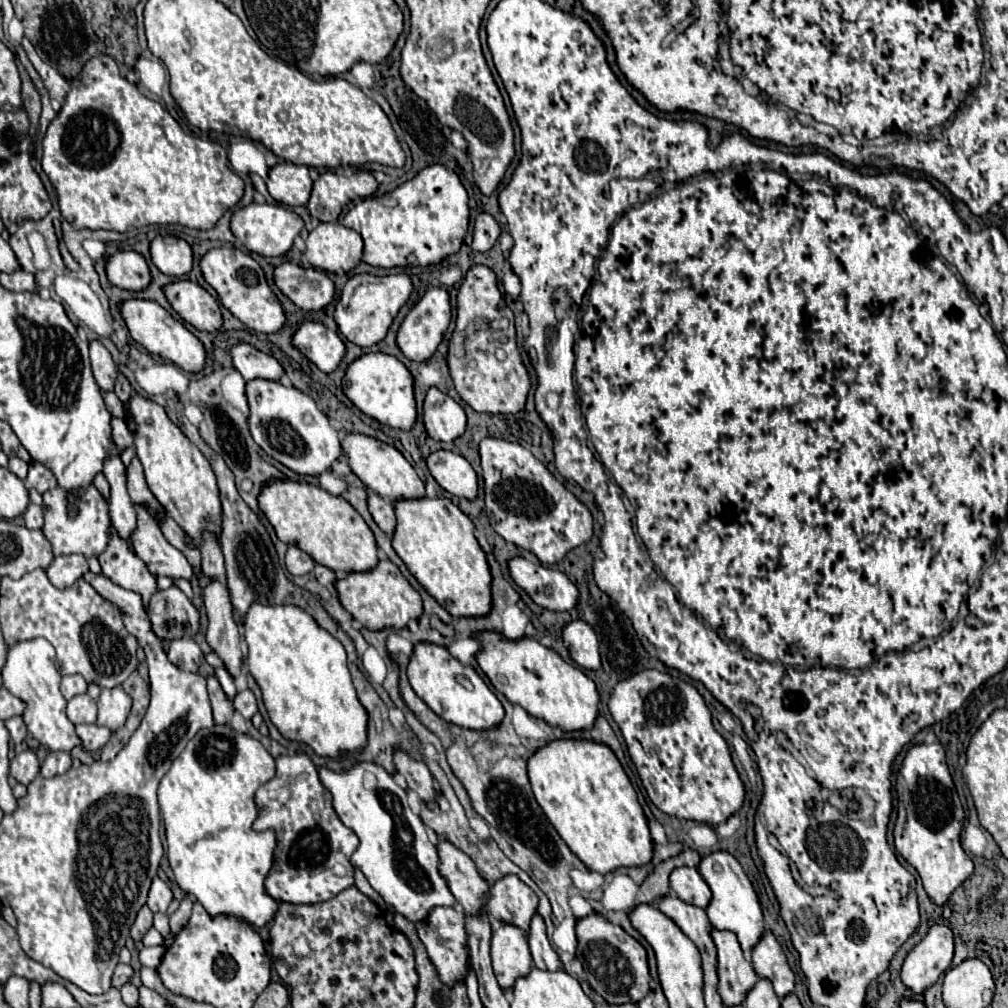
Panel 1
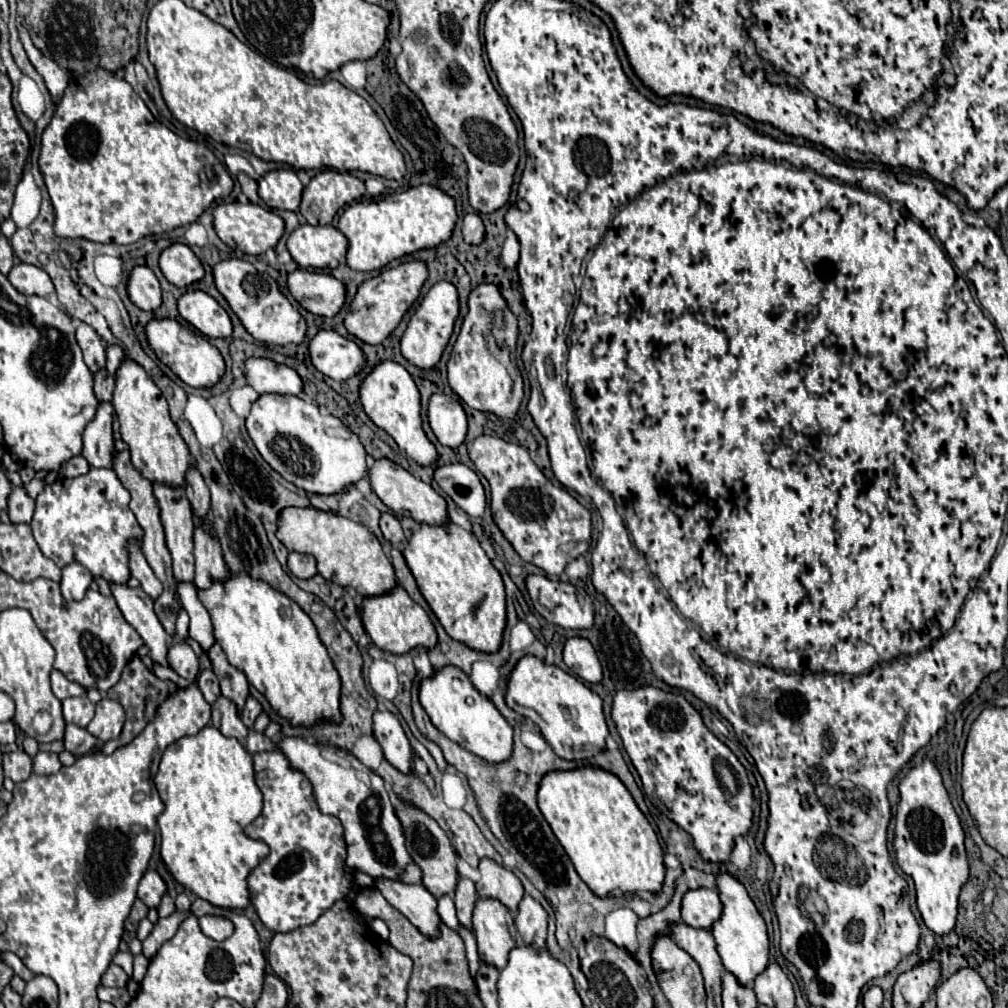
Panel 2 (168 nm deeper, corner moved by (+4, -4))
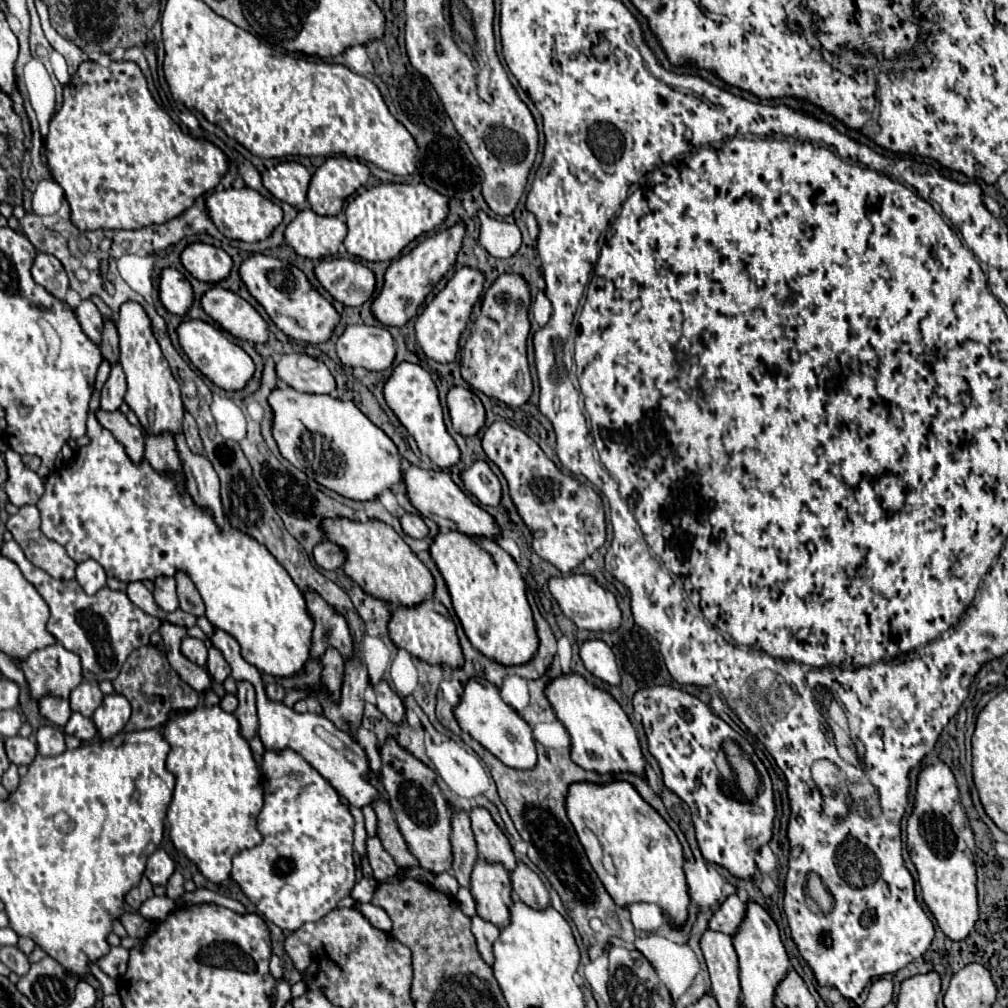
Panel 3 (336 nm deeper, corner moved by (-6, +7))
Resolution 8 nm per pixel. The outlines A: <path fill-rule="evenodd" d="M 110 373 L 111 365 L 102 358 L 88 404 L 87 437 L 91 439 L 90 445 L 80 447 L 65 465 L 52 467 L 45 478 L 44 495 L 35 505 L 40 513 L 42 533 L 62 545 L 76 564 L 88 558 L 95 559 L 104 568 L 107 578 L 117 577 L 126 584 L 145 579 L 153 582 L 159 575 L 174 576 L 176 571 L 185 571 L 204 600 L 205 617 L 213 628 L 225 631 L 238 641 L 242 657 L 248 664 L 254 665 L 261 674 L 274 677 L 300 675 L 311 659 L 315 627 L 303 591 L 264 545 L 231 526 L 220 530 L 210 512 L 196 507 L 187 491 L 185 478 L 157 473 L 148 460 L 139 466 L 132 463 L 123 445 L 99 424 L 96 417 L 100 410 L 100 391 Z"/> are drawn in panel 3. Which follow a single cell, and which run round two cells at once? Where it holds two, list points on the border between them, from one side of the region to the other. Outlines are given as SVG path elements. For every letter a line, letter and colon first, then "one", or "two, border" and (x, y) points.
A: one

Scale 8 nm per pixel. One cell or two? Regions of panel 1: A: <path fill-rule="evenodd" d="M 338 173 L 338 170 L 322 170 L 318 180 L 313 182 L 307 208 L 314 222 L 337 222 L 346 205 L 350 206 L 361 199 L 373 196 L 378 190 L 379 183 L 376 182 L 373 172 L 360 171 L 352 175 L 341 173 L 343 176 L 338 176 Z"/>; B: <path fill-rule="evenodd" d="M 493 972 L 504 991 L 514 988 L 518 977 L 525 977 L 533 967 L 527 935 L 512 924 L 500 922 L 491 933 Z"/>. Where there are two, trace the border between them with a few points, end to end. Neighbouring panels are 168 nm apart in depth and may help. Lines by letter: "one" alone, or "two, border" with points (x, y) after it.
A: one
B: one

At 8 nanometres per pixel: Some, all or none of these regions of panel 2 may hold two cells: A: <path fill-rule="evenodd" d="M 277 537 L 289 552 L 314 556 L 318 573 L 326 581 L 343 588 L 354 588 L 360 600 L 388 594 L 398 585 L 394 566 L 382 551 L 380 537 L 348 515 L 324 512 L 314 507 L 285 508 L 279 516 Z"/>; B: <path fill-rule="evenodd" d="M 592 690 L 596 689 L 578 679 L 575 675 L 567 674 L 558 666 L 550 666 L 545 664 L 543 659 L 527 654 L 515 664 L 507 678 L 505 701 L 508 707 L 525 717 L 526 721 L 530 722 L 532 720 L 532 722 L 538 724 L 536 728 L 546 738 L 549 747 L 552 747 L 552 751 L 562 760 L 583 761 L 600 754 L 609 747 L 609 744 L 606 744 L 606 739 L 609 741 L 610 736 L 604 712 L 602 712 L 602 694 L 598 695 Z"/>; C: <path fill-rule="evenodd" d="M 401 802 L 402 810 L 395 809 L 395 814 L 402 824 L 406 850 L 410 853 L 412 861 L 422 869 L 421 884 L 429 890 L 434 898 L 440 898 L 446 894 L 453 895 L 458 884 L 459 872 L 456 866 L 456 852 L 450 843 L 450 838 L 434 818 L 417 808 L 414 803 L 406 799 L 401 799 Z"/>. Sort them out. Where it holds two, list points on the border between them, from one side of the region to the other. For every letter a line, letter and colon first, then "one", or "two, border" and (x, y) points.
A: one
B: one
C: one

